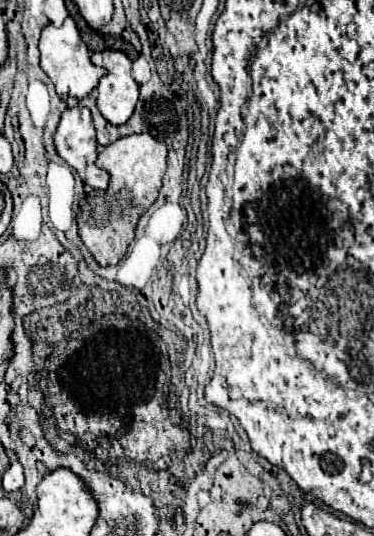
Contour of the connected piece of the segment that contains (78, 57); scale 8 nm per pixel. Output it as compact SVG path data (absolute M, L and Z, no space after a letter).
M66 17L62 27L54 27L50 23L50 25L46 25L42 29L42 37L40 37L40 67L50 77L50 81L54 83L56 93L60 97L66 97L66 99L68 97L84 99L98 85L100 77L106 75L104 67L92 65L90 51L88 51L86 43L82 41L80 31L78 31L78 27L76 27L72 17Z

